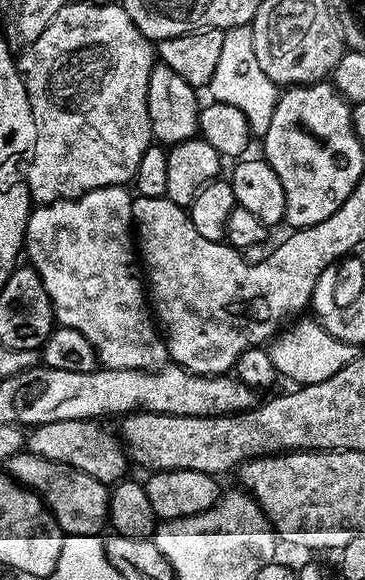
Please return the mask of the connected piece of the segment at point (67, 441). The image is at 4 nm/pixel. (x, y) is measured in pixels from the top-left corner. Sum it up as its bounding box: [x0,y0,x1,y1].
[28,420,128,486]

